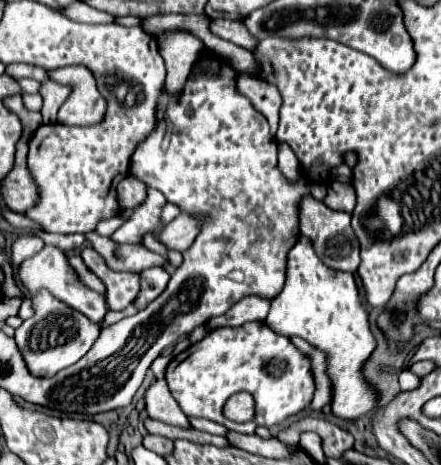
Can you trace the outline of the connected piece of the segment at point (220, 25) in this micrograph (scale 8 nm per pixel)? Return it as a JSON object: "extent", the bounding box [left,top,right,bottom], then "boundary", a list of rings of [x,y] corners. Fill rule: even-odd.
{"extent":[211,18,259,52],"boundary":[[[217,18],[217,20],[211,22],[211,32],[217,34],[219,38],[223,38],[223,40],[229,40],[229,42],[233,42],[233,44],[249,50],[249,52],[255,52],[257,44],[259,44],[257,38],[249,36],[245,24],[239,22],[239,20],[223,20],[223,18]]]}

